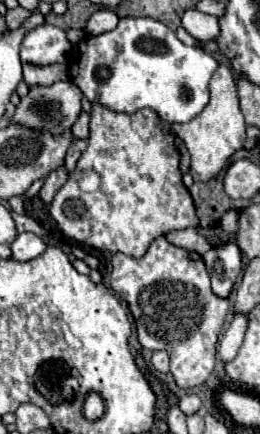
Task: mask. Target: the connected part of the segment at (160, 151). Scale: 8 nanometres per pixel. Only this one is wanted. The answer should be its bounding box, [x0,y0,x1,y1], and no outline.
[50,102,198,258]

